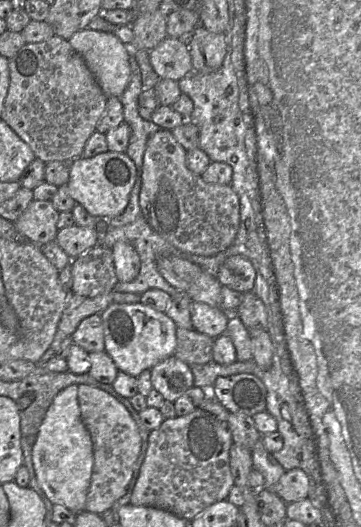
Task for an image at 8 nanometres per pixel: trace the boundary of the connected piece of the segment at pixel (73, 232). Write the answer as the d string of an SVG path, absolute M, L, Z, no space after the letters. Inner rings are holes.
M74 224L59 230L56 242L71 259L75 259L99 244L99 234L94 228Z

